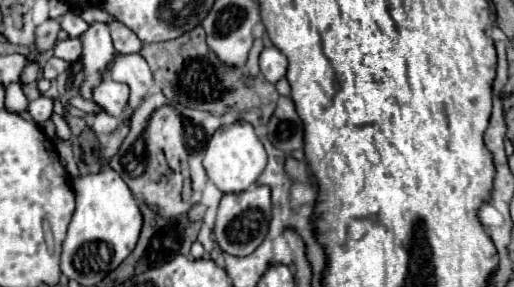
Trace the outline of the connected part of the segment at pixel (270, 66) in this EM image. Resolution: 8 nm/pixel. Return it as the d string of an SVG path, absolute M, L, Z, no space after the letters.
M266 47L260 53L260 73L266 81L276 83L286 75L286 57L276 47Z

